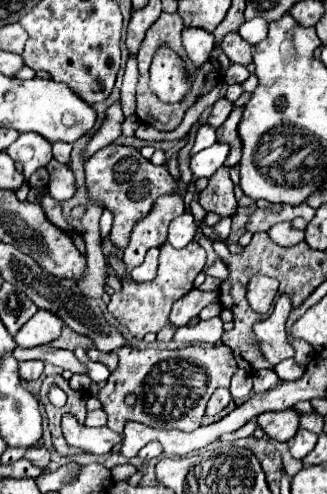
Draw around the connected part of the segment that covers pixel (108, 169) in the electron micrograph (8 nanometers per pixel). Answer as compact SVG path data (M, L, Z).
M110 144L86 160L86 186L90 196L98 200L102 208L112 210L114 226L110 232L110 240L120 250L128 246L128 238L134 224L150 212L154 200L162 194L170 194L180 188L180 184L168 174L166 164L154 166L150 160L142 158L136 148L118 144Z

